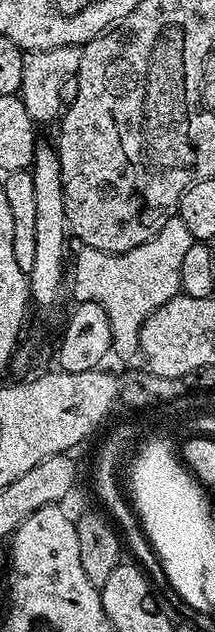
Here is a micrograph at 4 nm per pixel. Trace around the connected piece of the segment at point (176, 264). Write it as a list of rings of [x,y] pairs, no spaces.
[[[174,216],[167,220],[167,224],[163,224],[163,228],[159,228],[159,232],[155,232],[155,236],[151,236],[151,240],[147,240],[122,254],[108,254],[102,250],[83,245],[78,245],[74,254],[72,251],[71,272],[73,268],[74,299],[77,302],[94,302],[99,304],[99,308],[103,308],[103,312],[107,314],[107,320],[111,324],[112,353],[114,355],[118,354],[121,358],[129,358],[132,354],[136,355],[140,345],[141,325],[144,324],[147,316],[155,308],[159,308],[167,300],[171,300],[175,295],[181,293],[179,272],[187,248],[191,248],[194,241],[191,232],[187,232],[187,224],[183,224],[181,217]]]

